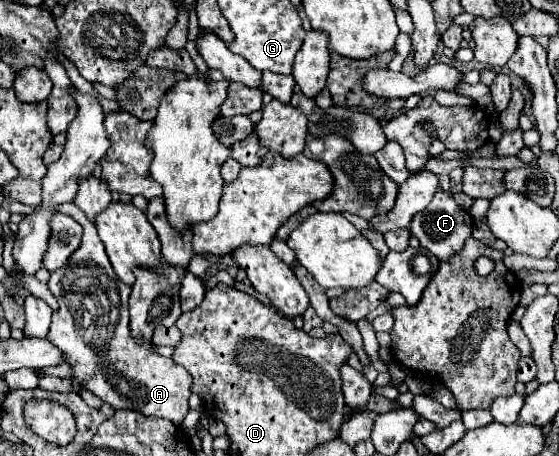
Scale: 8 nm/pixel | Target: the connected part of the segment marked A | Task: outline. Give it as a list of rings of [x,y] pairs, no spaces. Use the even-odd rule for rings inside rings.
[[[63,203],[55,209],[81,223],[83,239],[77,253],[63,267],[51,271],[47,281],[59,303],[59,309],[53,311],[47,339],[61,351],[63,361],[71,367],[71,379],[79,381],[81,389],[91,391],[113,409],[133,409],[147,417],[163,417],[181,425],[189,411],[189,373],[173,359],[159,355],[153,343],[131,337],[127,305],[131,287],[115,275],[95,225],[75,203]]]

